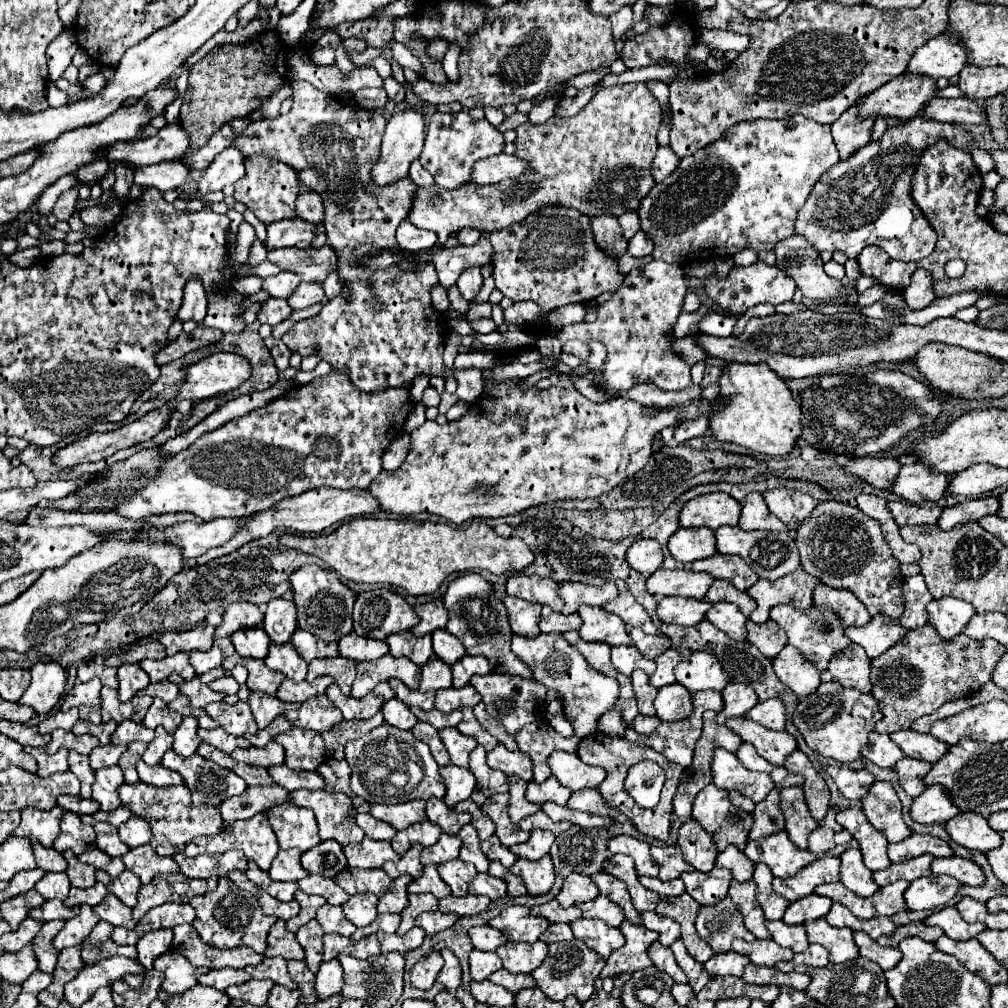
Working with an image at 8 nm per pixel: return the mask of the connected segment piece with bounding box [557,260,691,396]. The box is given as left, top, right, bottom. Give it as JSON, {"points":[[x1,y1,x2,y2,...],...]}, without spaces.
{"points":[[653,260,625,276,625,284,613,298,599,304,599,316,593,324,569,324,557,332,557,338,563,344,569,340,599,340,607,346,609,354,603,366,605,388,601,390,609,396,617,396,617,392,637,384,655,384,661,390,683,390,691,384,691,366,675,352,671,330,683,310,685,294,687,284,681,266]]}

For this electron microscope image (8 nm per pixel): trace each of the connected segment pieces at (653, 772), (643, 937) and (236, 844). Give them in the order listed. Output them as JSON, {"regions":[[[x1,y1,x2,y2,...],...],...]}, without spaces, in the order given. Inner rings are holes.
{"regions":[[[643,760,629,768,624,787,633,792,641,808,653,808,659,802,659,792,665,782,665,772,657,762]],[[623,920,619,930,625,936,625,946,615,950,603,968,603,976,613,976,619,972,637,972,651,966,651,958,647,956,647,948,657,940,657,932,647,930,645,926,635,926,629,920]],[[257,814,249,820,235,820,233,824,225,824,219,834,211,840,211,836,197,836,197,840,193,840,187,848,185,848,185,854,189,858,195,858,199,854,221,854,221,852,227,852,227,850,241,850,249,860,253,860,259,868,263,868,265,872,271,868,271,862,275,860,277,852,279,852,279,844,277,844,277,838,275,838,275,832,271,830,271,824,267,820,265,814]]]}

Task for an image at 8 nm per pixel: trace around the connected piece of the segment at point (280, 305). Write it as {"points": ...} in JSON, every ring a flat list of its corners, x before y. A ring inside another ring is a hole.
{"points":[[269,298,261,312,259,312,259,320,263,324,271,324,271,326,277,326,281,322,285,322,289,316,291,316,293,310,289,310,289,302,287,300,277,300,277,298]]}

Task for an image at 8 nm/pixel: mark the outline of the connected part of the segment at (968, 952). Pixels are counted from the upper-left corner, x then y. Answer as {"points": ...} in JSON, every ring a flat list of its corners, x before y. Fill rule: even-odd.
{"points":[[941,936,935,942,935,946,945,954,955,956,965,968,979,974,985,982,989,982,989,984,1007,982,1005,968,1001,968,997,964,997,960,993,960,993,954,989,950,985,950,977,938,965,940,965,942,955,942,947,936]]}

